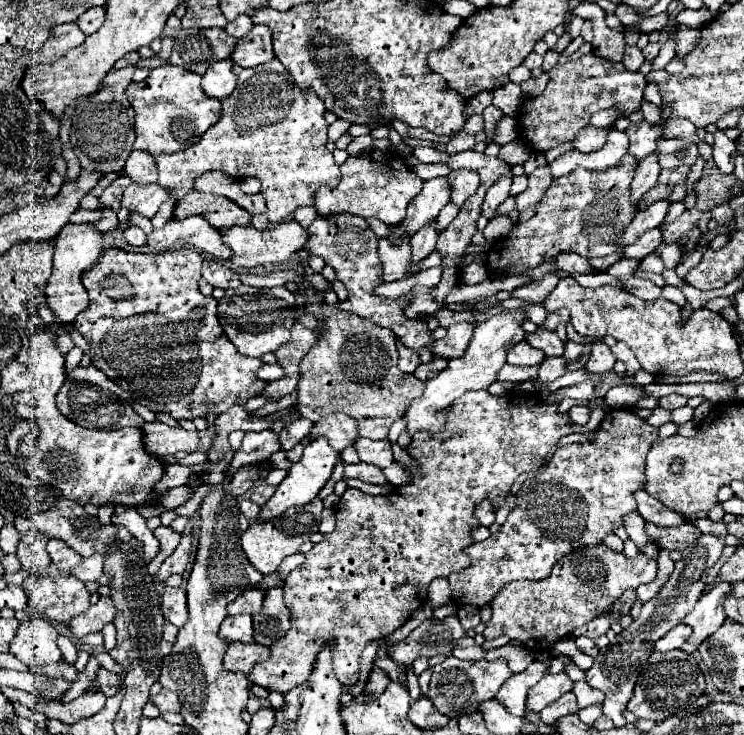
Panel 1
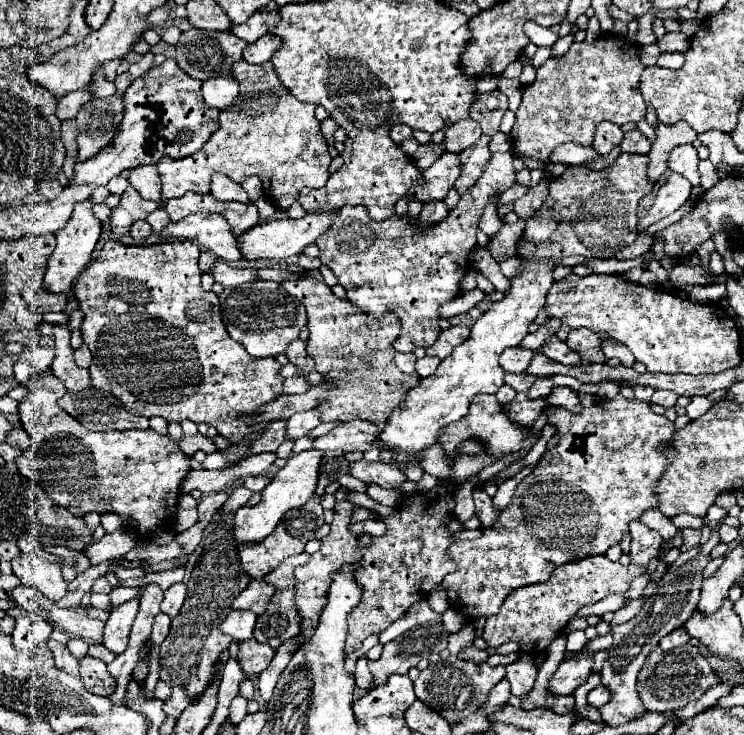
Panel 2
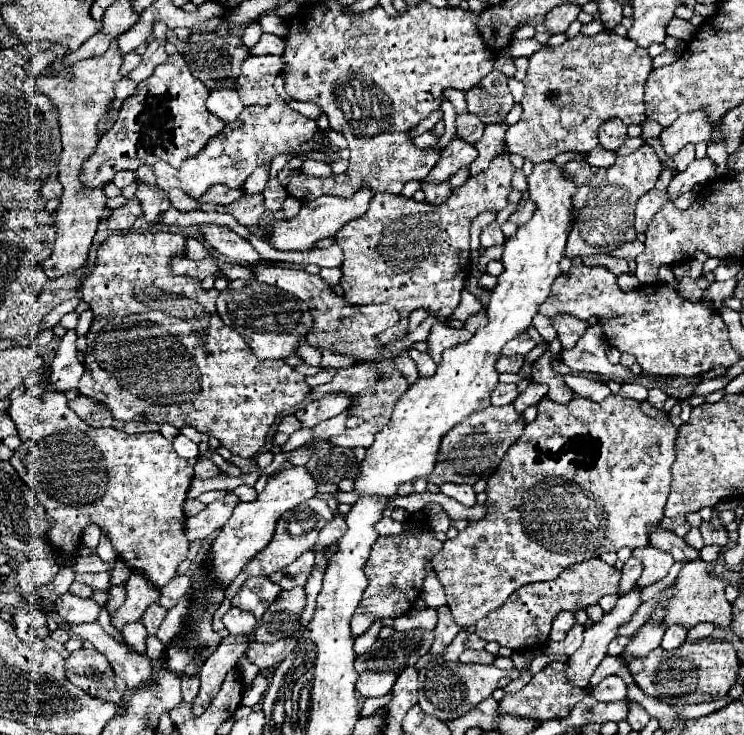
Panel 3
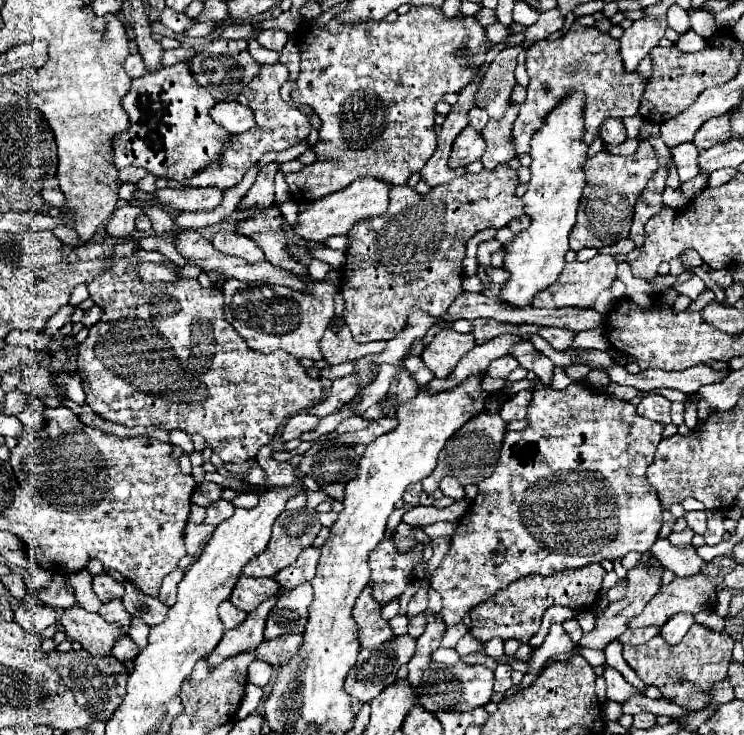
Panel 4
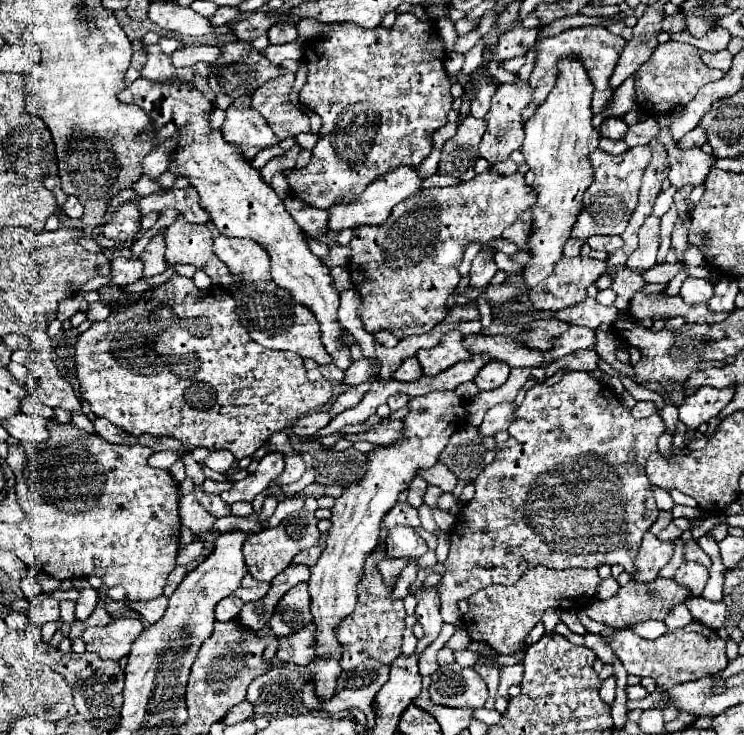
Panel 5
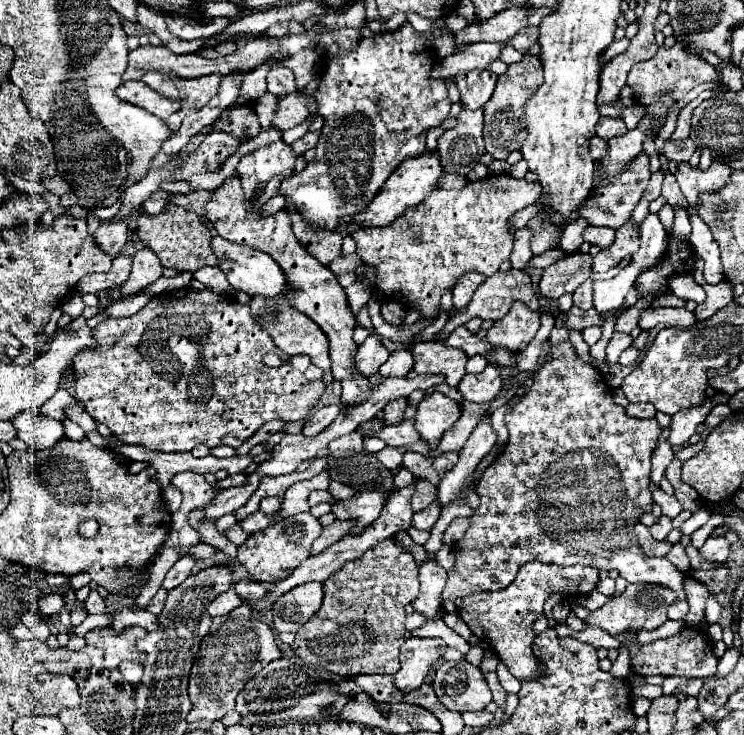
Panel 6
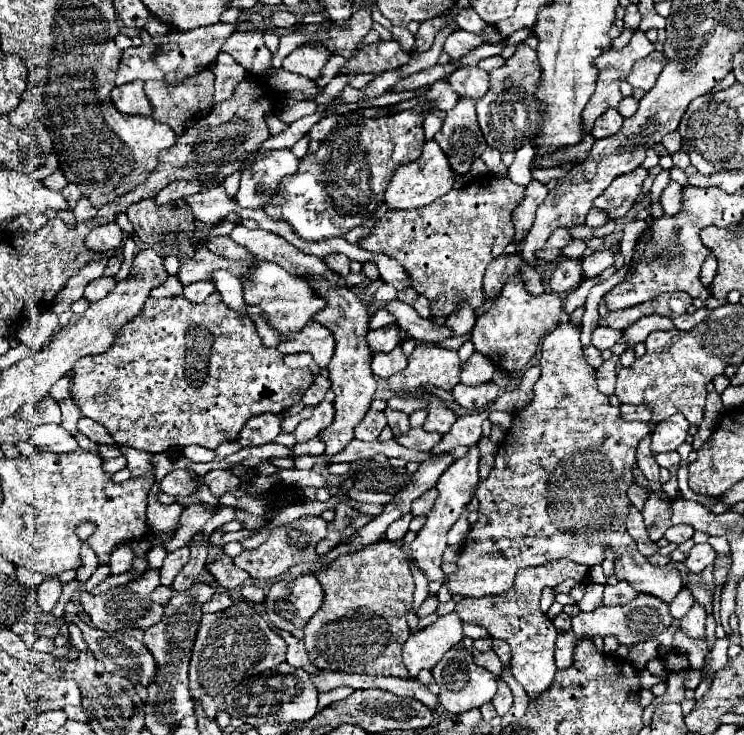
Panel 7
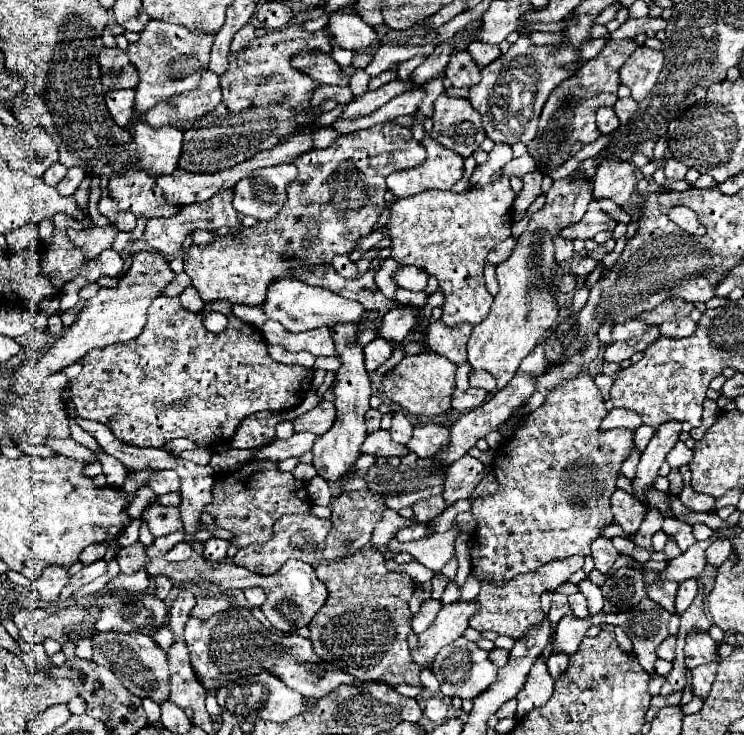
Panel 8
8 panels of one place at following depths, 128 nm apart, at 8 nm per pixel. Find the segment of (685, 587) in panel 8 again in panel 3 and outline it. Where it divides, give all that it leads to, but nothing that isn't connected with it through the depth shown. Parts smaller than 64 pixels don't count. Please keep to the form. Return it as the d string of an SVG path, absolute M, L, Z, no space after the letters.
M668 626L666 634L662 638L662 648L664 650L674 650L676 646L686 642L686 634L688 634L688 630L682 628L682 626Z

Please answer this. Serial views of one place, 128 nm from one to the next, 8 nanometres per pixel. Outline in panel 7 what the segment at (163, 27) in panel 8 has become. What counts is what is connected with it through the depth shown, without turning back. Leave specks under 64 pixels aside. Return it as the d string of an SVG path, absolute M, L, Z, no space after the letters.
M218 22L214 26L186 30L186 32L170 32L168 36L164 36L168 40L164 40L164 46L156 54L154 60L156 60L158 68L162 68L166 72L166 82L172 84L176 80L184 80L192 74L198 74L200 70L204 70L204 66L208 68L216 60L220 42L224 42L226 36L230 36L230 24L222 24L222 22Z

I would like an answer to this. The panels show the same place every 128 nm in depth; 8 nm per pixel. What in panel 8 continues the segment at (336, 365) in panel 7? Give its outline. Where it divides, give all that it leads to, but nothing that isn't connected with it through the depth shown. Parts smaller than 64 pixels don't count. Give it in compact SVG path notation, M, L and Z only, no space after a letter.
M336 324L330 328L334 334L336 344L336 356L340 358L340 368L336 372L332 392L334 392L334 406L336 406L336 424L324 434L316 438L316 444L312 448L314 454L314 468L318 470L318 476L322 476L326 482L334 482L348 474L360 456L360 446L366 440L366 426L364 416L370 410L370 376L364 368L364 348L358 344L358 324Z

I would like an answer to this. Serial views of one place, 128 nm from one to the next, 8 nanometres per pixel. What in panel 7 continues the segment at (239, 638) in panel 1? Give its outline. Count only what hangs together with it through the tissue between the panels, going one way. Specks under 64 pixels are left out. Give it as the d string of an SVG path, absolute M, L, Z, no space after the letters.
M218 592L210 602L202 606L202 612L222 612L234 604L234 598L226 592Z

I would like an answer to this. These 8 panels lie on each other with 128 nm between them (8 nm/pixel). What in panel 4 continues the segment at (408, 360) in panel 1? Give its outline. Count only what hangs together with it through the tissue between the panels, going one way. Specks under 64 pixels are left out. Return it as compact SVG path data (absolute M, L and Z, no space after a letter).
M402 368L402 372L396 372L396 380L392 380L388 392L390 400L396 404L404 404L412 400L416 394L418 394L418 384L412 380L412 374L406 368Z

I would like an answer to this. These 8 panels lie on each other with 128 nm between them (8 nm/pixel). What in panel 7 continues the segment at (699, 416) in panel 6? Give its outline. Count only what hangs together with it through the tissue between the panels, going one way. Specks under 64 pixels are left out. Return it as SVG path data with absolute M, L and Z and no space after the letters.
M674 414L668 420L660 422L652 432L652 446L650 450L656 452L672 452L676 450L688 436L688 420L682 414Z

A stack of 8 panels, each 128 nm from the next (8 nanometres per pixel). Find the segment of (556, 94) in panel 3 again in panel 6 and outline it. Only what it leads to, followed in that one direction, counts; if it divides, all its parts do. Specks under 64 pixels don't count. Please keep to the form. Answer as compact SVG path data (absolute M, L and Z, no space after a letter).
M622 38L622 40L618 40L618 42L612 42L612 44L604 50L604 56L600 56L600 62L602 62L602 64L610 62L614 56L622 54L622 52L628 48L628 44L630 44L628 38Z

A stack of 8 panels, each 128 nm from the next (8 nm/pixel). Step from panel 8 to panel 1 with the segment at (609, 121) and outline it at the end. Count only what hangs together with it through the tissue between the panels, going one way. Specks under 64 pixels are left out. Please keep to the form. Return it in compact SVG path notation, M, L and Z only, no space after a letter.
M594 126L582 128L576 134L576 140L572 140L572 146L578 152L594 152L594 150L600 150L606 144L606 134L608 134L608 130L604 130L604 128L594 128Z

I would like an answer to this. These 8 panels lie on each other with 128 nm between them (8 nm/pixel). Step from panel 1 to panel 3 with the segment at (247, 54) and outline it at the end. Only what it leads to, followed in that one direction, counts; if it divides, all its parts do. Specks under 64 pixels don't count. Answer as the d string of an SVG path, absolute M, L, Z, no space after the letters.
M262 34L260 42L254 48L250 48L252 56L264 56L264 54L280 56L282 52L284 52L284 40L274 34Z

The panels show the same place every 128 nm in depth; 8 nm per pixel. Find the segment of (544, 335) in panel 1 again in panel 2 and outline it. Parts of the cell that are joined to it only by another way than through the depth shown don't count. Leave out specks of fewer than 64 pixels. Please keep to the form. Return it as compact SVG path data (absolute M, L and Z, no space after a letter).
M556 334L554 336L548 336L542 344L542 354L548 356L550 360L554 362L560 362L560 364L566 364L566 366L572 366L572 364L582 364L582 358L570 350L566 346L566 342L562 342Z

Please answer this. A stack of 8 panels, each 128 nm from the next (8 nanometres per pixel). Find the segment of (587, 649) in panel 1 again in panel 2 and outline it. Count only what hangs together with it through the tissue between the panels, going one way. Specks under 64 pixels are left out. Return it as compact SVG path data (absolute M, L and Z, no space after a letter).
M578 630L578 632L572 632L570 636L568 636L568 652L582 652L584 650L584 646L586 646L586 634L582 632L582 630Z

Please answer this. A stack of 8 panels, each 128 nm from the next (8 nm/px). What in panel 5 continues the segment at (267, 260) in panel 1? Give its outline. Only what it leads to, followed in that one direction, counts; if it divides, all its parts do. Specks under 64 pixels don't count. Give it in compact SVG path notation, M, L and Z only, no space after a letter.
M394 168L392 172L386 172L384 176L378 176L356 200L340 200L340 204L334 204L328 210L328 228L334 232L346 230L346 228L358 228L364 224L384 224L392 206L402 202L408 196L414 196L420 190L422 178L412 168Z

